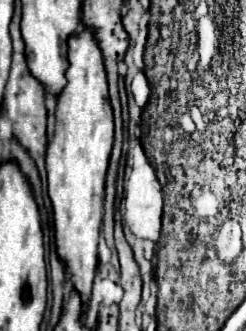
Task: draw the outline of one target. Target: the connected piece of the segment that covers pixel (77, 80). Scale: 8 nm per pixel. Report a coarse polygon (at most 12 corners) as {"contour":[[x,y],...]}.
{"contour":[[68,40],[46,150],[56,248],[84,308],[114,142],[102,50]]}

